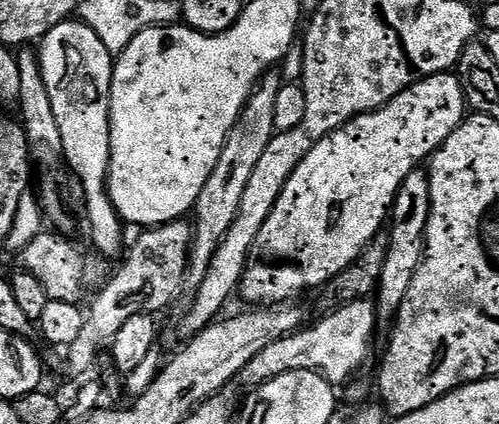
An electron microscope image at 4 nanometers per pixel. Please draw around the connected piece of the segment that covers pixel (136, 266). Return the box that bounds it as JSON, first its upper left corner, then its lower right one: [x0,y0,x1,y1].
[65,220,194,374]

